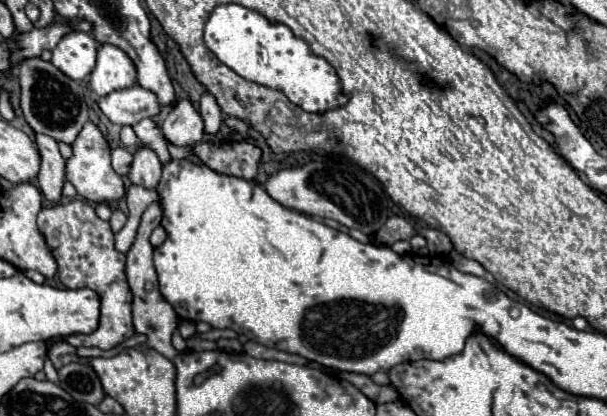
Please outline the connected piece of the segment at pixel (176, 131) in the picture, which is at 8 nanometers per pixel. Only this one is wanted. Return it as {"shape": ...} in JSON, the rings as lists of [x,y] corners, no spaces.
{"shape":[[[183,97],[175,103],[169,117],[161,125],[163,135],[173,145],[193,145],[203,141],[203,119],[189,97]]]}

